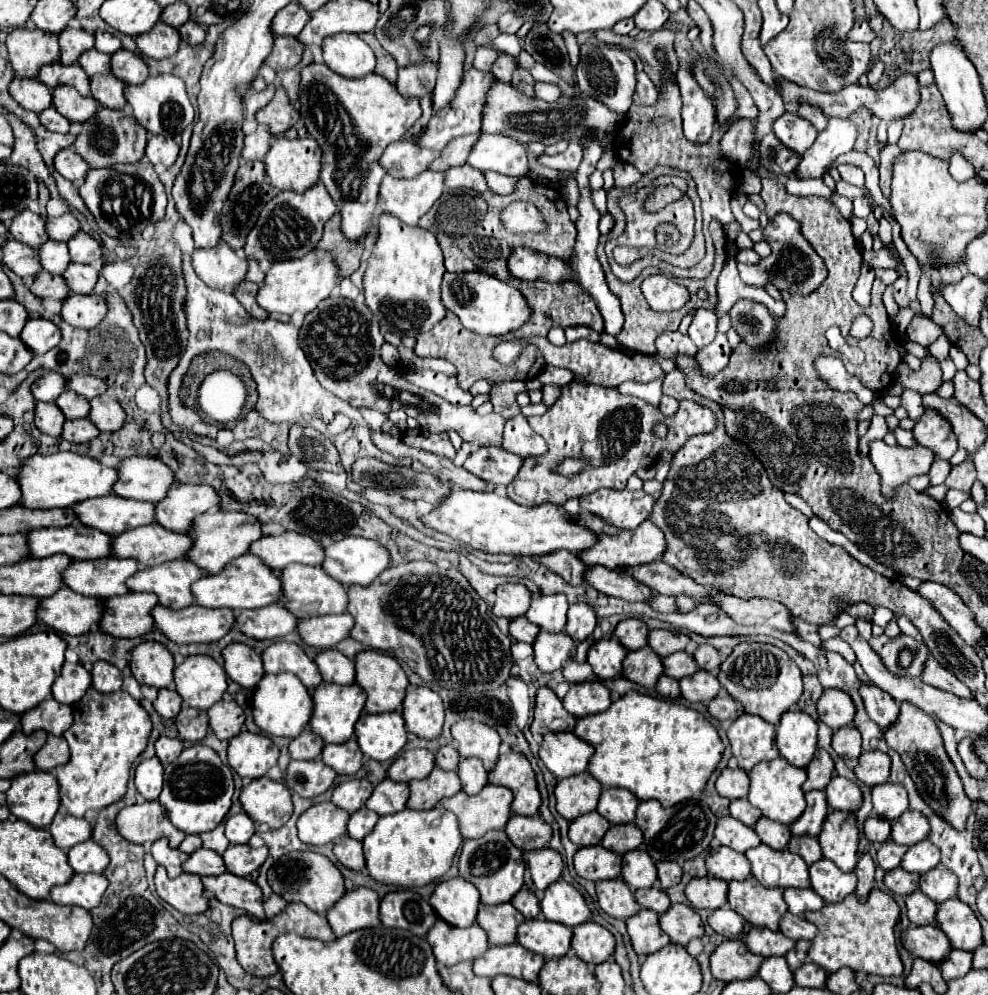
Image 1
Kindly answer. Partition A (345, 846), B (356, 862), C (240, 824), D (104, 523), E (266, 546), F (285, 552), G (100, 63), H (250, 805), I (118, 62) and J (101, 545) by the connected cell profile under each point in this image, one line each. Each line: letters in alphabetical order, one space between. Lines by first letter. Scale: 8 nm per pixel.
A B
C
D
E F
G
H
I
J

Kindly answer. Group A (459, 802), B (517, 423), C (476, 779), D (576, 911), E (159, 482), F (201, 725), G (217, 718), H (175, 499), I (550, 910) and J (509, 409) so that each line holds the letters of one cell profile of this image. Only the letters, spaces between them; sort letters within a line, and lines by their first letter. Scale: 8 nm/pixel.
A
B
C
D I
E
F
G
H
J

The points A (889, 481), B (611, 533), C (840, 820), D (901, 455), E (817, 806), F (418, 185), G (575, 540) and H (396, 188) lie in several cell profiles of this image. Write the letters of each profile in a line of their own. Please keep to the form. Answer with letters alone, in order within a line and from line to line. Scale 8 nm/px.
A D
B
C
E
F H
G

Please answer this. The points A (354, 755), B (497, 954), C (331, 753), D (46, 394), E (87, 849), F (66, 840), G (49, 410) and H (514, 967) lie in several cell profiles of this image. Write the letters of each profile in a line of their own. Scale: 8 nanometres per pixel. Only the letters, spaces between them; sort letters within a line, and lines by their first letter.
A C
B H
D
E
F
G

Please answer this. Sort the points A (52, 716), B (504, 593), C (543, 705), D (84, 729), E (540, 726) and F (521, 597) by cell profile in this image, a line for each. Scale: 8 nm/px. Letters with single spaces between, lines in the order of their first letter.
A
B F
C E
D

